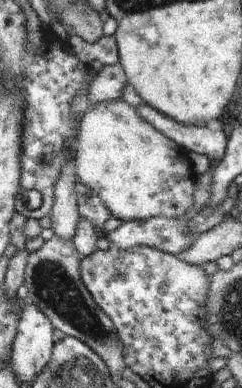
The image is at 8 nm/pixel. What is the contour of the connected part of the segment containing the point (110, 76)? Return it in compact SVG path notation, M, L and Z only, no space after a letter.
M119 62L114 65L103 66L98 73L95 73L87 91L89 108L97 105L97 103L120 99L127 83L127 75L125 75Z

